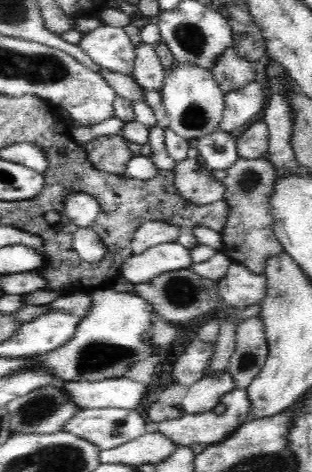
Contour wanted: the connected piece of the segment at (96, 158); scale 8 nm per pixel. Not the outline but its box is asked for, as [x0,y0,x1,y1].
[83,135,133,176]

